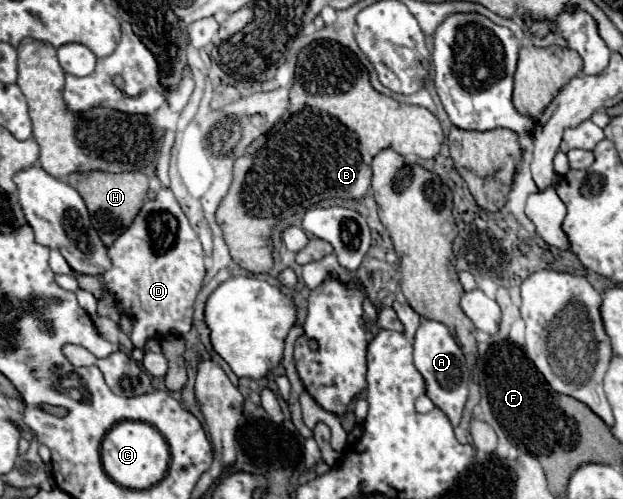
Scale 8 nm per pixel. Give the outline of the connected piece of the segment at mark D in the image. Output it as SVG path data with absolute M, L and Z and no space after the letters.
M158 189L154 201L144 201L132 225L108 247L108 255L114 265L102 277L116 307L132 317L132 359L142 361L144 345L150 339L190 331L194 301L206 271L204 249L170 189Z

